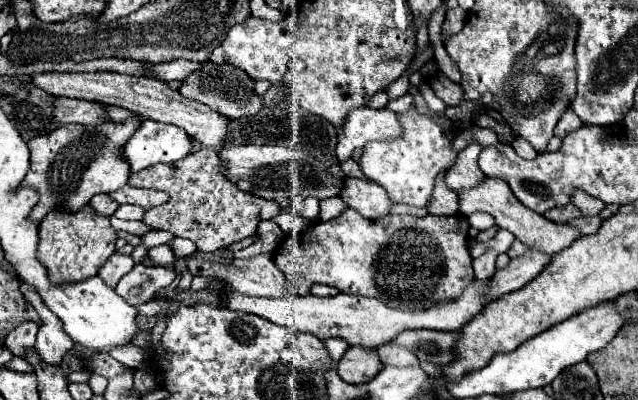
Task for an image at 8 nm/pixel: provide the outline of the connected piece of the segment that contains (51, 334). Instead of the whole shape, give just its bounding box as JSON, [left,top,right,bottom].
[21,282,73,366]

